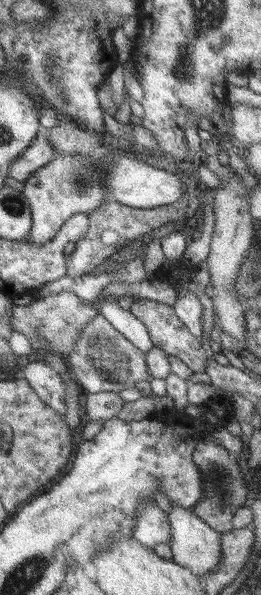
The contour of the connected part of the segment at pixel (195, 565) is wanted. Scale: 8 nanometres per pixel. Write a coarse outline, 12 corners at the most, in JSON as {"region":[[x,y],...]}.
{"region":[[171,506],[171,560],[198,578],[223,561],[222,534]]}

